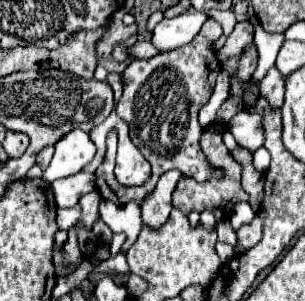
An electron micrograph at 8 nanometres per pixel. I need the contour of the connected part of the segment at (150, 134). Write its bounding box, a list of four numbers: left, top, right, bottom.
[96,19,222,205]

